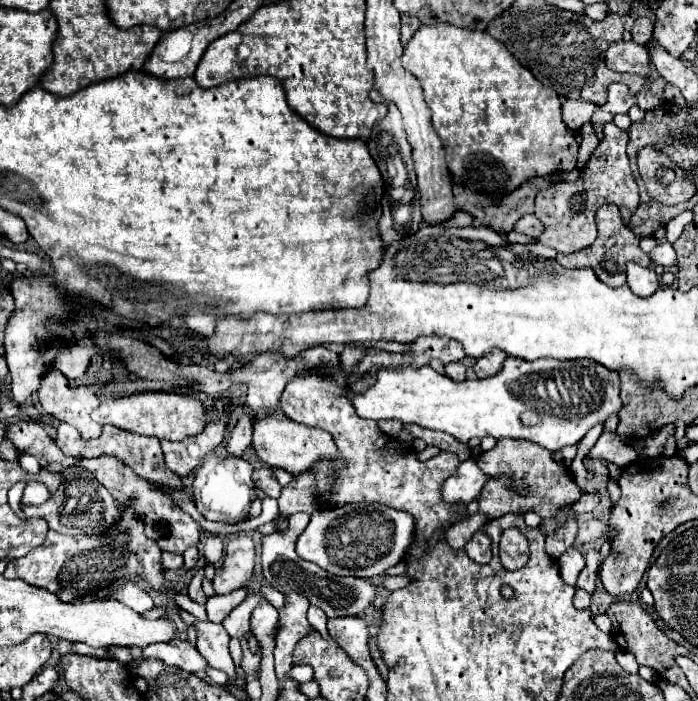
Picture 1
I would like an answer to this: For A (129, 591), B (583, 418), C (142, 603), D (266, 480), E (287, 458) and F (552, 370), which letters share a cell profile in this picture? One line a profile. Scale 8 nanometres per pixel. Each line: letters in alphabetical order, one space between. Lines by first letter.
A C
B F
D
E

